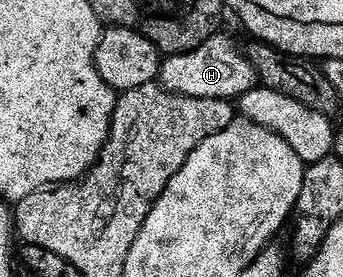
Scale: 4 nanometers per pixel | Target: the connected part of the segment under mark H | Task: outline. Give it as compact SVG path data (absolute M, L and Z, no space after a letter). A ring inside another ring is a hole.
M224 34L207 38L203 46L193 52L178 56L165 56L161 61L159 83L166 92L175 92L178 96L191 98L215 98L216 100L236 101L247 90L258 87L257 71L244 51L237 49L233 40Z

